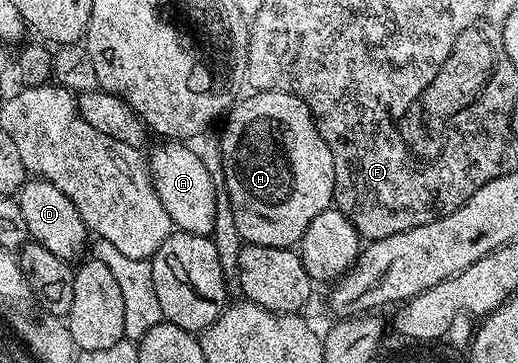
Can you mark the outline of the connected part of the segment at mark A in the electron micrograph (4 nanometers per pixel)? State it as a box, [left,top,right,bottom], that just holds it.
[149,140,217,234]

